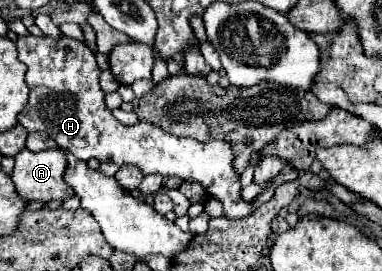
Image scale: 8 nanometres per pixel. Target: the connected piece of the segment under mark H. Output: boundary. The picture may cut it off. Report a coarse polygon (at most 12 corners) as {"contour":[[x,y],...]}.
{"contour":[[19,37],[27,131],[77,159],[201,183],[251,215],[235,151],[107,109],[89,47]]}

